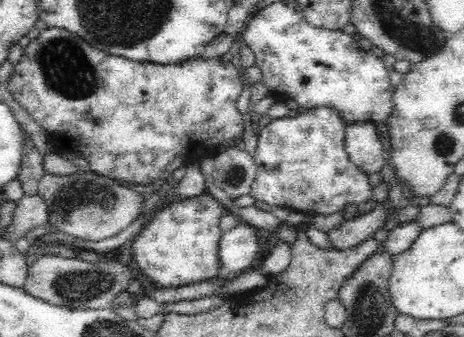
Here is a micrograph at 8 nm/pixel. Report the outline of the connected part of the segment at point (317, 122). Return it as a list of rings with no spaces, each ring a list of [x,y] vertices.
[[[318,105],[296,118],[272,119],[258,135],[258,146],[253,154],[258,170],[250,187],[252,198],[270,206],[284,206],[305,215],[324,217],[342,212],[346,204],[360,204],[372,200],[372,186],[368,184],[368,176],[350,161],[345,150],[345,131],[346,124],[342,121],[340,111],[328,105]]]

